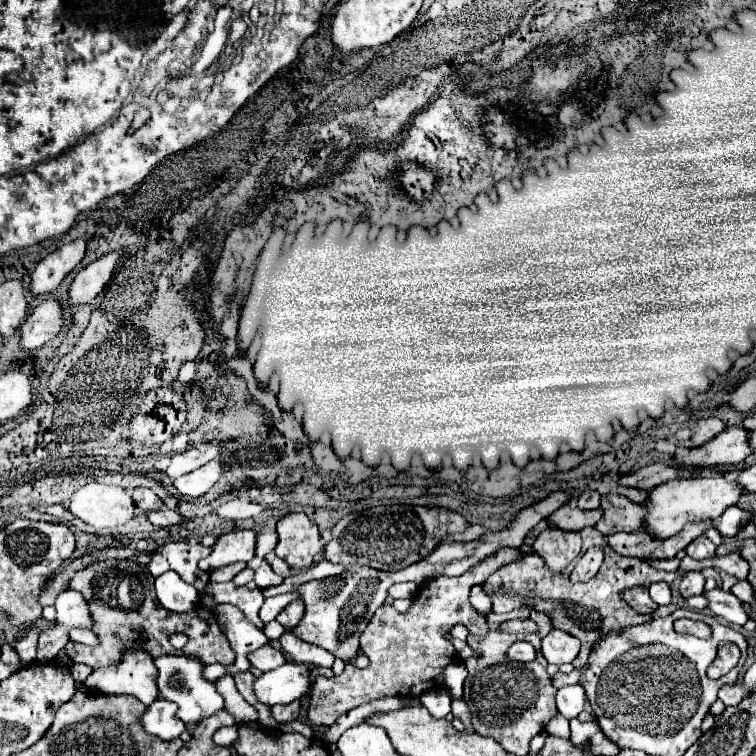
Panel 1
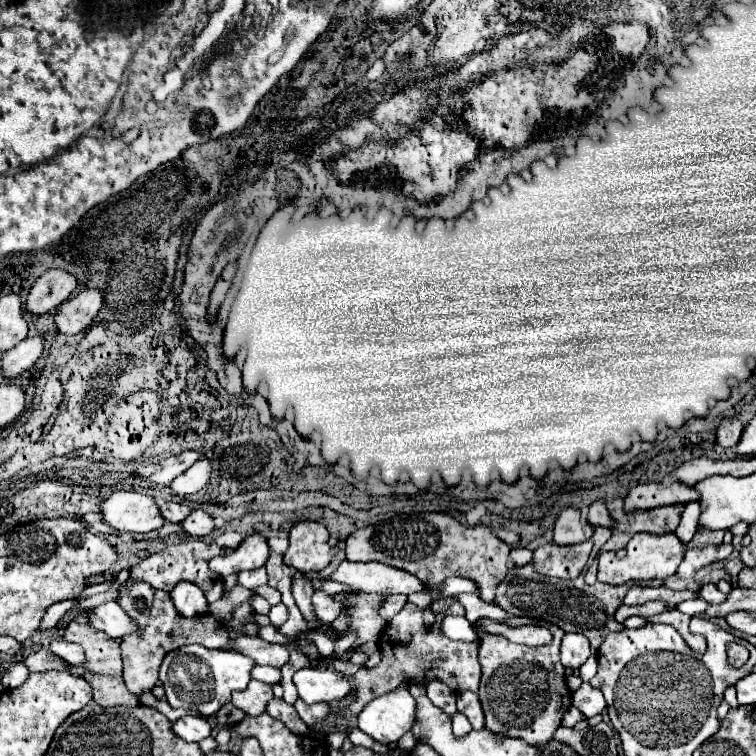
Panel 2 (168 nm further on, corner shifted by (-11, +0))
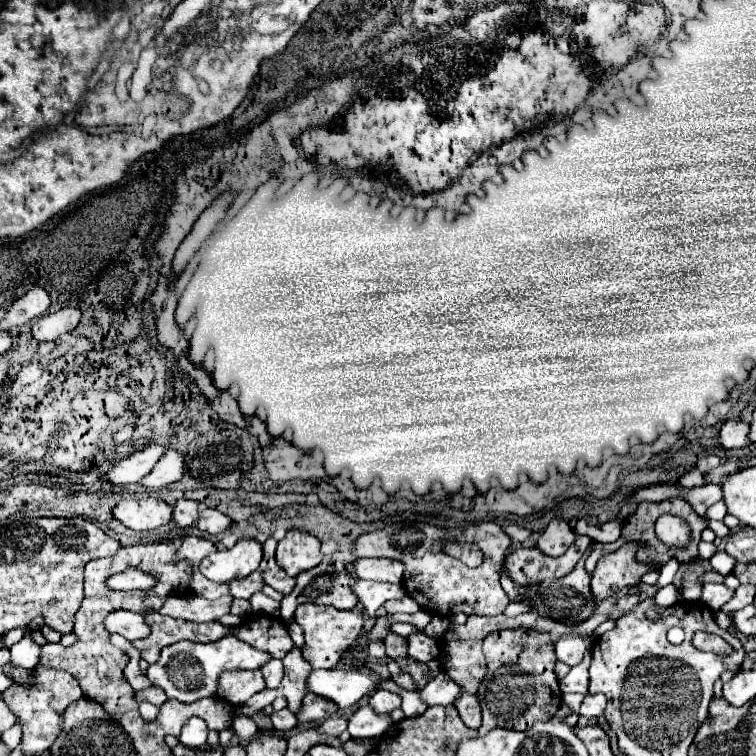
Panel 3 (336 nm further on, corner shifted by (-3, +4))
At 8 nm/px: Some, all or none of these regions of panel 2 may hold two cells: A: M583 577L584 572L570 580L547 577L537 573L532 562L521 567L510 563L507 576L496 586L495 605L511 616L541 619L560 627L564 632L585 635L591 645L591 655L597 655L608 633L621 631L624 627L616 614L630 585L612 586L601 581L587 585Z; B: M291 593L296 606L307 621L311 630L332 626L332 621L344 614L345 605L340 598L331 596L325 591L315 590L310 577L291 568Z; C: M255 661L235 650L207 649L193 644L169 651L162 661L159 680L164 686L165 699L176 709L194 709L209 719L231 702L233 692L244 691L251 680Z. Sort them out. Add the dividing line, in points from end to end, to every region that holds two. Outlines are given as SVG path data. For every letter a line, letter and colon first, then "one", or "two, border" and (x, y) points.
A: one
B: two, border (315, 590), (311, 595), (310, 602), (312, 612), (320, 626)
C: one

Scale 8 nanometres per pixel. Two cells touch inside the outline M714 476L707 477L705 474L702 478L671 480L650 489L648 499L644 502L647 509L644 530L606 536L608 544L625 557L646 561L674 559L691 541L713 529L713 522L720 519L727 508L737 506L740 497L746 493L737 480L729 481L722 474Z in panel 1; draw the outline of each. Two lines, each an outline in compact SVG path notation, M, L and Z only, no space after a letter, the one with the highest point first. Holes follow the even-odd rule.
M722 474L715 477L686 478L667 481L656 488L649 490L649 496L644 502L647 509L645 528L647 532L654 533L656 538L667 539L680 533L685 525L700 524L700 522L714 522L721 518L721 514L732 506L737 506L740 497L746 493L743 485L737 480L729 481Z
M700 522L700 524L685 525L680 533L667 539L656 538L654 533L646 530L615 533L606 536L606 539L615 552L625 557L646 561L667 560L674 559L679 551L685 550L686 545L711 529L713 529L712 522Z

